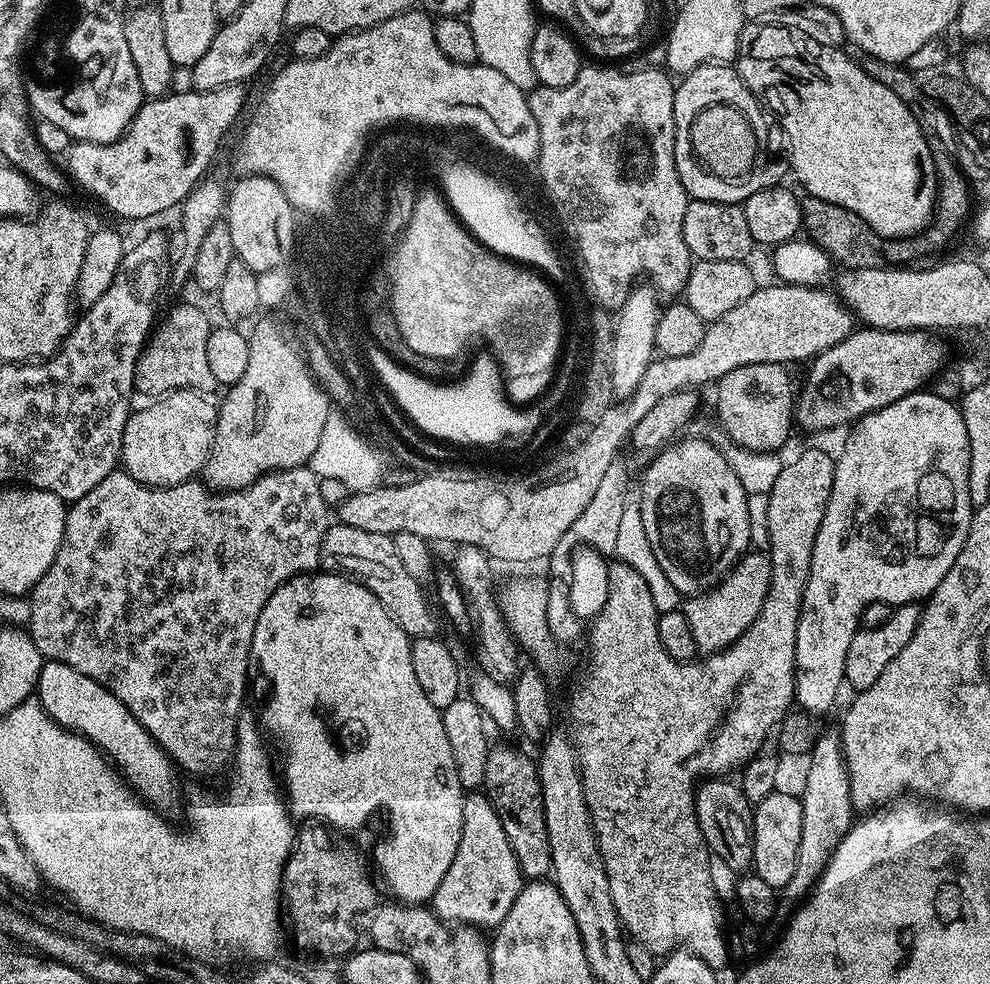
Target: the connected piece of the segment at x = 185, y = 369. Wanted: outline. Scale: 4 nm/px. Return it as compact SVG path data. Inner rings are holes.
M178 305L169 314L164 329L160 333L157 331L140 353L140 361L136 364L135 391L145 392L148 398L159 398L165 392L179 392L182 388L205 394L217 391L214 373L210 370L210 362L206 360L206 344L210 342L213 327L213 321L208 321L207 314L198 305Z

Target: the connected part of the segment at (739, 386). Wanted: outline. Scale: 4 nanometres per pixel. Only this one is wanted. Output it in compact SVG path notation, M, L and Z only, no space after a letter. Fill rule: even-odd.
M755 364L730 370L715 385L716 412L724 432L736 448L775 453L794 429L794 384L783 364Z

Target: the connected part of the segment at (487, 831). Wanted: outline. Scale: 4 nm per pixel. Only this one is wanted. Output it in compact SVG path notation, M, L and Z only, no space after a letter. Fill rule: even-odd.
M483 794L465 795L462 806L462 838L458 838L458 850L446 878L438 882L438 890L430 901L431 911L448 926L471 926L476 930L495 929L510 914L514 898L518 898L526 877L520 873L518 858L510 850L506 830L494 814L494 806Z

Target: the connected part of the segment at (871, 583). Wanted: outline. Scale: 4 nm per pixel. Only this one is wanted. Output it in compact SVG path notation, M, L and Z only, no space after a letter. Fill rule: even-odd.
M921 390L906 394L906 398L898 398L890 406L882 406L870 414L866 414L861 420L851 425L848 437L844 440L844 449L840 456L835 457L836 469L834 470L834 486L830 490L830 502L826 502L826 514L822 518L822 526L818 530L818 538L814 540L814 554L810 558L810 578L806 582L806 590L802 598L802 610L798 622L798 638L796 639L796 699L795 703L803 711L809 714L816 712L828 712L832 708L832 692L845 683L844 667L846 666L846 650L850 650L850 638L861 627L860 615L870 603L886 603L891 606L910 604L913 602L927 601L928 597L946 578L946 570L954 566L954 558L962 550L962 546L968 537L970 522L974 507L970 498L970 486L968 485L968 471L971 464L970 439L966 434L966 425L959 407L953 401L946 398L938 398L938 395L929 390Z

